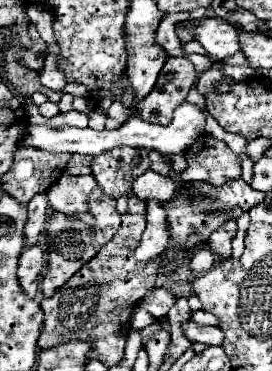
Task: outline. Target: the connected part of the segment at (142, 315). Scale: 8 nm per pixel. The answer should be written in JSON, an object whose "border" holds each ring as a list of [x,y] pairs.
{"border":[[[135,307],[135,311],[133,311],[133,319],[131,319],[131,327],[141,329],[141,327],[145,327],[145,325],[149,325],[149,323],[155,323],[155,317],[149,315],[143,307]]]}

